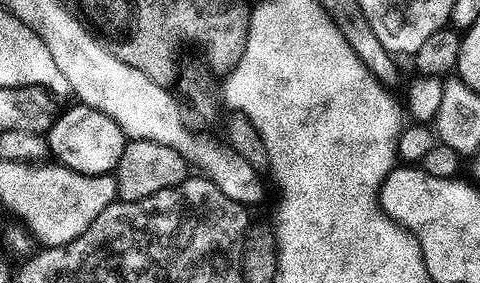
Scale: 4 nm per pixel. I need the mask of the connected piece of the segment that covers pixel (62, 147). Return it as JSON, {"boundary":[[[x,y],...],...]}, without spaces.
{"boundary":[[[80,102],[74,103],[74,105],[74,108],[67,109],[58,120],[56,117],[47,129],[47,143],[52,159],[56,163],[63,165],[64,168],[70,168],[88,176],[104,176],[112,173],[123,154],[127,137],[125,137],[123,130],[115,121],[107,118],[107,114],[103,114],[99,110]]]}

